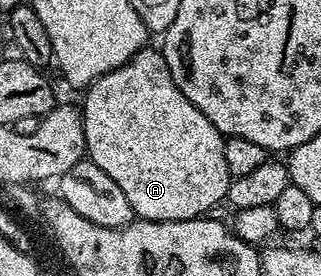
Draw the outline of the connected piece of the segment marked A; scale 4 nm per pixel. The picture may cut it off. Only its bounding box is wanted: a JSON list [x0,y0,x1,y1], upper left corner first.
[82,49,230,222]

